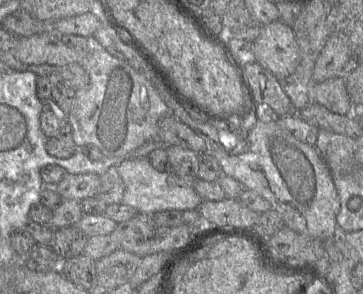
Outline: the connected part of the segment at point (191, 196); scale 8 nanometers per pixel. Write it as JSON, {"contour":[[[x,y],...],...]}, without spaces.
{"contour":[[[133,156],[118,164],[118,173],[124,185],[122,203],[135,208],[139,213],[153,215],[165,210],[194,210],[198,209],[202,199],[193,185],[193,178],[183,178],[174,172],[156,170],[147,157]]]}

